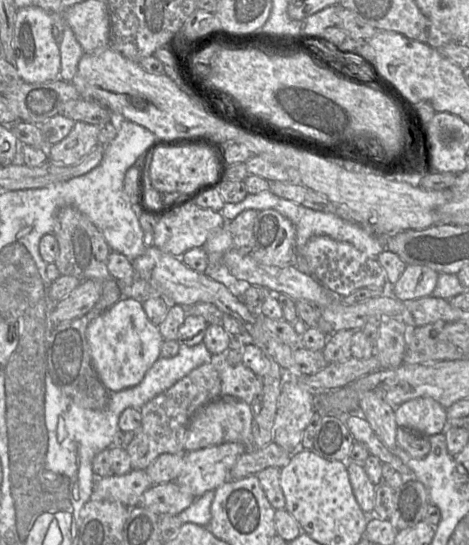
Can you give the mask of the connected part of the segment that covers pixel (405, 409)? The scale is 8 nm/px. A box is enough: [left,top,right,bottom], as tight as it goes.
[395,398,446,437]

